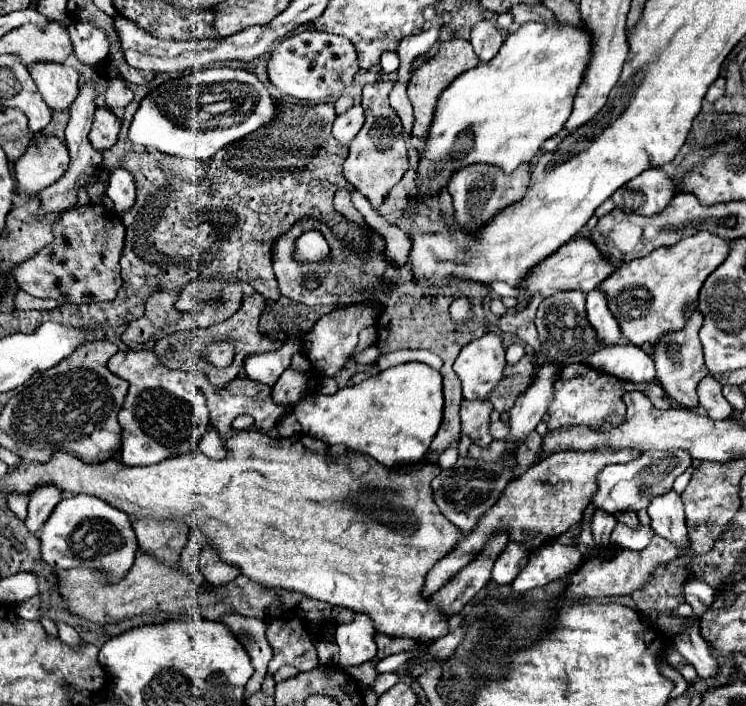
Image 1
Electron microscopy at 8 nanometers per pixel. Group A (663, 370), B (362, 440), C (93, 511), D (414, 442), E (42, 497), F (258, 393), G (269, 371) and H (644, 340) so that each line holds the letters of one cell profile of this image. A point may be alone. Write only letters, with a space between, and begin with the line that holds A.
A
B D
C
E
F
G
H

